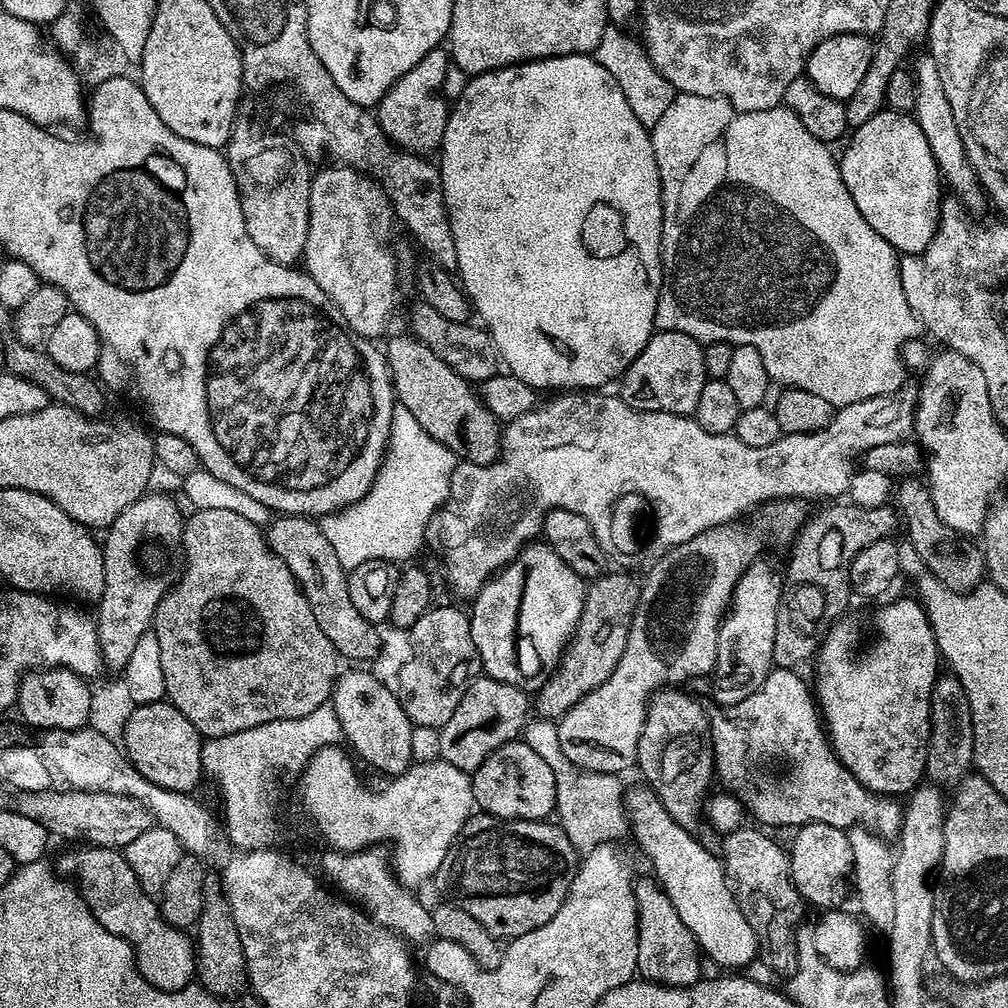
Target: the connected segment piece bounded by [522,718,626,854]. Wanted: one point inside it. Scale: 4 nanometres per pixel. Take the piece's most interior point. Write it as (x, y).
(592, 805)

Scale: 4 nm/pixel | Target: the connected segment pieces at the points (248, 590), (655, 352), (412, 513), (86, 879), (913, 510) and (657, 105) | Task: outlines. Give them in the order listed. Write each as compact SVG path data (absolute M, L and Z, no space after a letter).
M195 509L184 521L184 533L180 539L182 545L182 571L180 579L172 585L172 589L164 595L156 611L156 619L152 621L151 631L156 633L160 657L162 657L162 678L166 678L164 695L167 703L173 704L192 725L200 731L201 737L237 734L238 731L250 730L262 723L275 719L300 718L327 705L332 695L332 685L338 675L338 657L330 638L322 634L314 613L310 610L310 602L306 602L306 594L298 586L290 566L282 562L278 554L270 550L261 525L250 522L250 518L242 518L242 514L234 514L230 510Z
M653 332L642 354L630 362L618 381L620 399L626 402L626 406L634 406L634 410L692 416L698 406L698 397L702 395L702 386L710 379L704 352L705 345L690 338L690 334Z
M399 406L392 409L392 421L390 422L390 434L388 435L388 449L384 451L384 459L380 462L380 471L377 472L374 482L370 486L370 490L360 500L353 500L352 503L341 508L338 512L329 512L327 516L319 517L318 523L322 534L326 534L330 546L334 546L334 555L337 556L338 562L342 562L342 566L346 570L351 570L362 566L362 562L367 560L387 560L389 562L397 562L396 560L408 560L411 556L416 556L420 552L420 547L426 544L428 534L428 524L432 520L432 516L444 505L448 498L448 487L450 486L450 478L454 474L458 463L457 453L452 452L446 446L442 446L442 442L438 442L426 434L426 430L422 430L422 426L418 426L418 422L414 418L414 414L410 414L404 408Z
M84 846L72 860L75 883L86 906L110 930L132 945L140 973L155 988L176 992L193 983L196 976L196 946L187 931L170 926L162 918L159 903L147 896L130 870L123 851L114 848Z
M916 476L903 477L894 488L894 507L902 521L902 528L908 531L907 543L912 545L912 549L922 558L925 569L932 572L938 582L942 582L951 592L971 592L979 586L986 576L981 545L975 539L961 536L953 528L946 526L942 518L938 518L938 510L934 510L932 495L928 493L927 483L923 479Z
M620 26L605 28L596 47L594 59L602 66L606 66L606 71L614 78L614 82L618 82L622 94L626 94L626 102L630 102L630 110L634 110L634 118L638 118L638 122L642 122L644 128L651 130L678 93L670 82L666 82L666 78L662 78L654 62L650 62L643 43L624 32L627 31Z

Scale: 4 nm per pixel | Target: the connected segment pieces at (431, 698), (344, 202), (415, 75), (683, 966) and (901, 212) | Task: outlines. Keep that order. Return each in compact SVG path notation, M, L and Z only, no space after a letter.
M433 606L428 609L414 626L407 629L410 640L410 654L405 659L405 665L397 676L394 691L400 698L402 710L412 719L417 729L432 728L439 730L443 724L450 722L454 710L458 710L458 702L462 702L462 694L470 686L470 682L481 675L480 655L474 646L474 638L470 634L470 616L460 608L439 608Z
M328 166L312 177L310 210L306 246L302 257L303 267L326 290L329 298L342 310L342 318L359 336L383 337L389 331L388 319L396 304L396 256L388 245L388 227L394 224L394 213L384 189L371 176L355 168Z
M443 47L430 50L414 70L398 78L398 82L394 82L394 86L390 86L387 94L375 105L376 119L397 148L417 154L432 154L439 149L450 111L449 101L443 94L443 78L449 63L449 53Z
M637 877L633 884L636 913L639 918L638 954L636 955L639 977L668 987L688 987L695 984L702 974L700 972L702 956L695 938L653 877Z
M882 110L870 122L851 129L847 140L844 157L841 155L838 163L854 206L870 222L874 234L882 234L897 253L919 257L940 225L942 203L942 177L922 126L918 126L915 115Z

